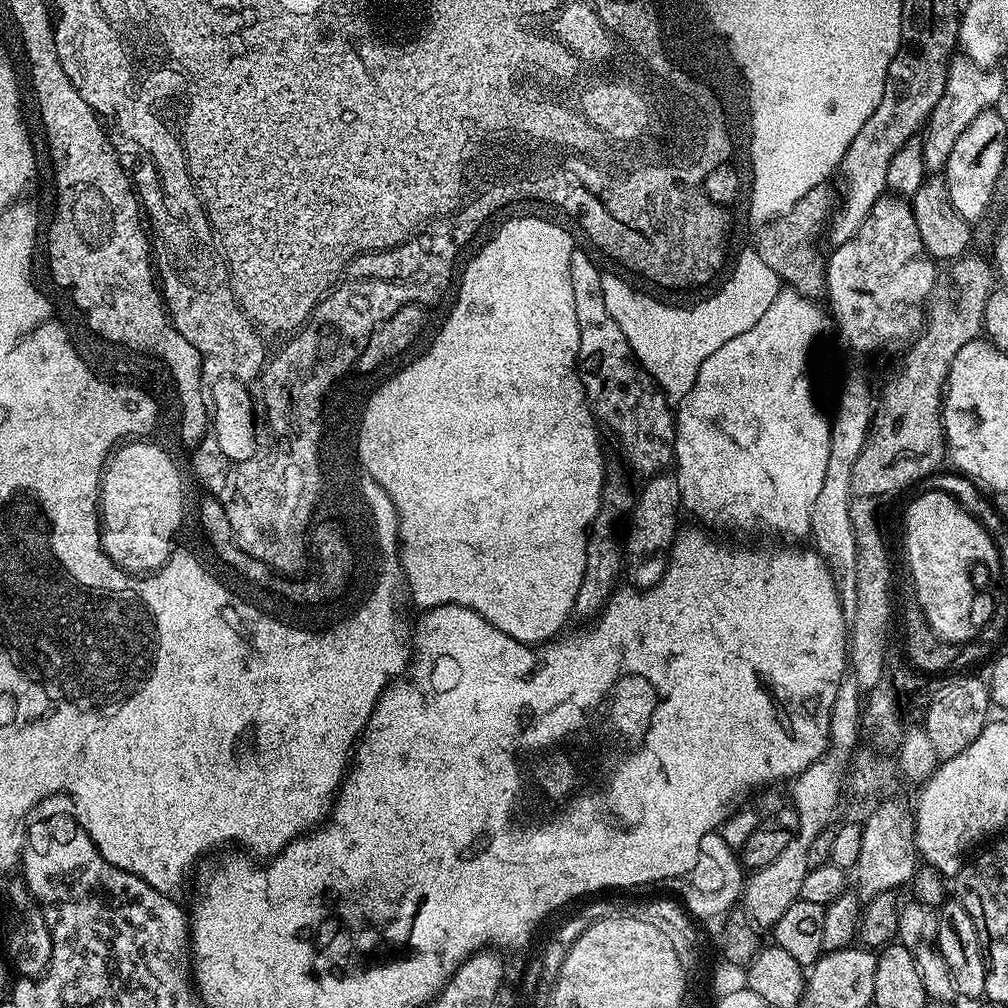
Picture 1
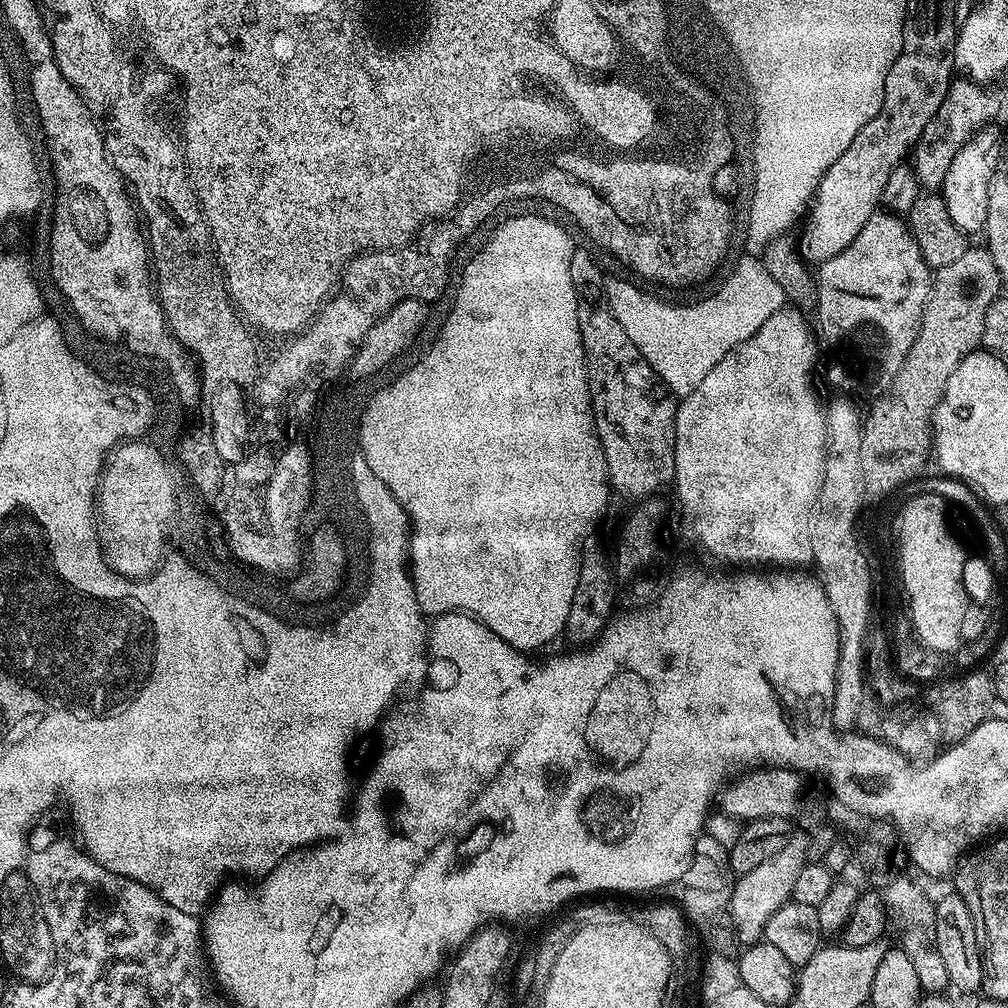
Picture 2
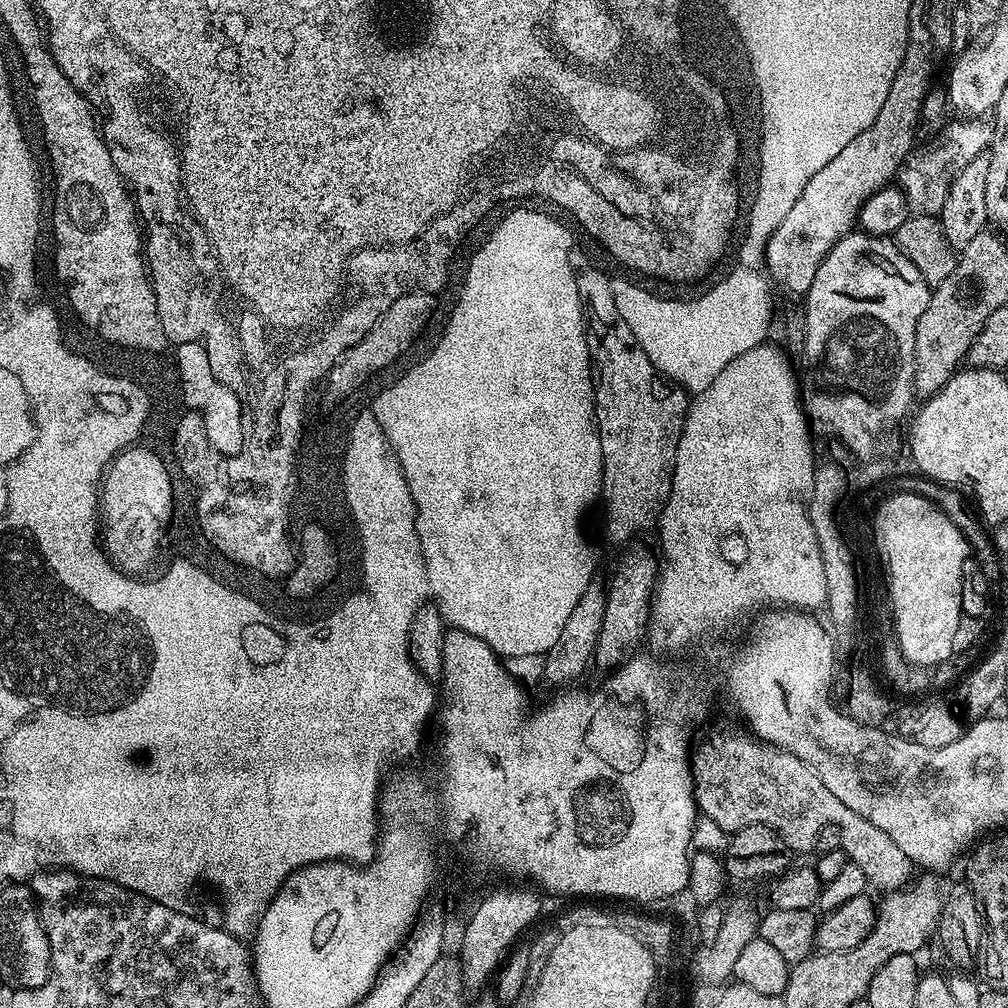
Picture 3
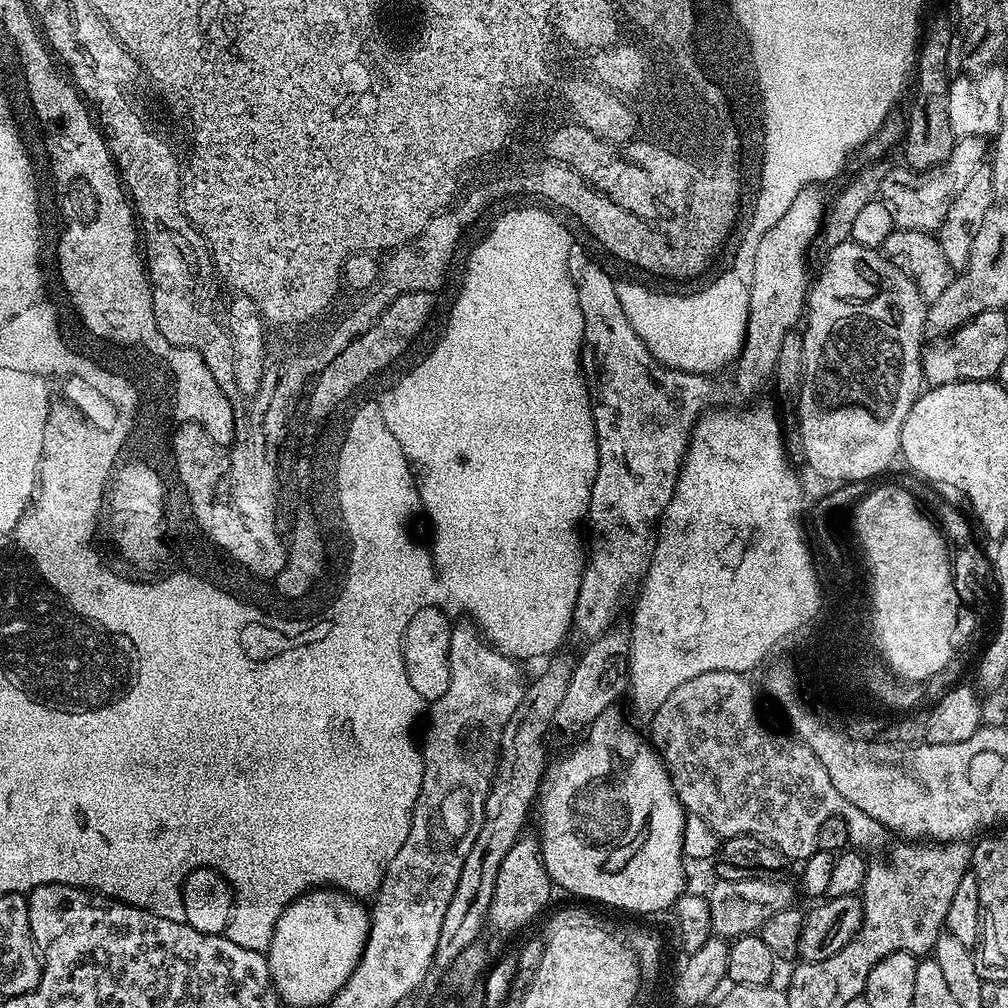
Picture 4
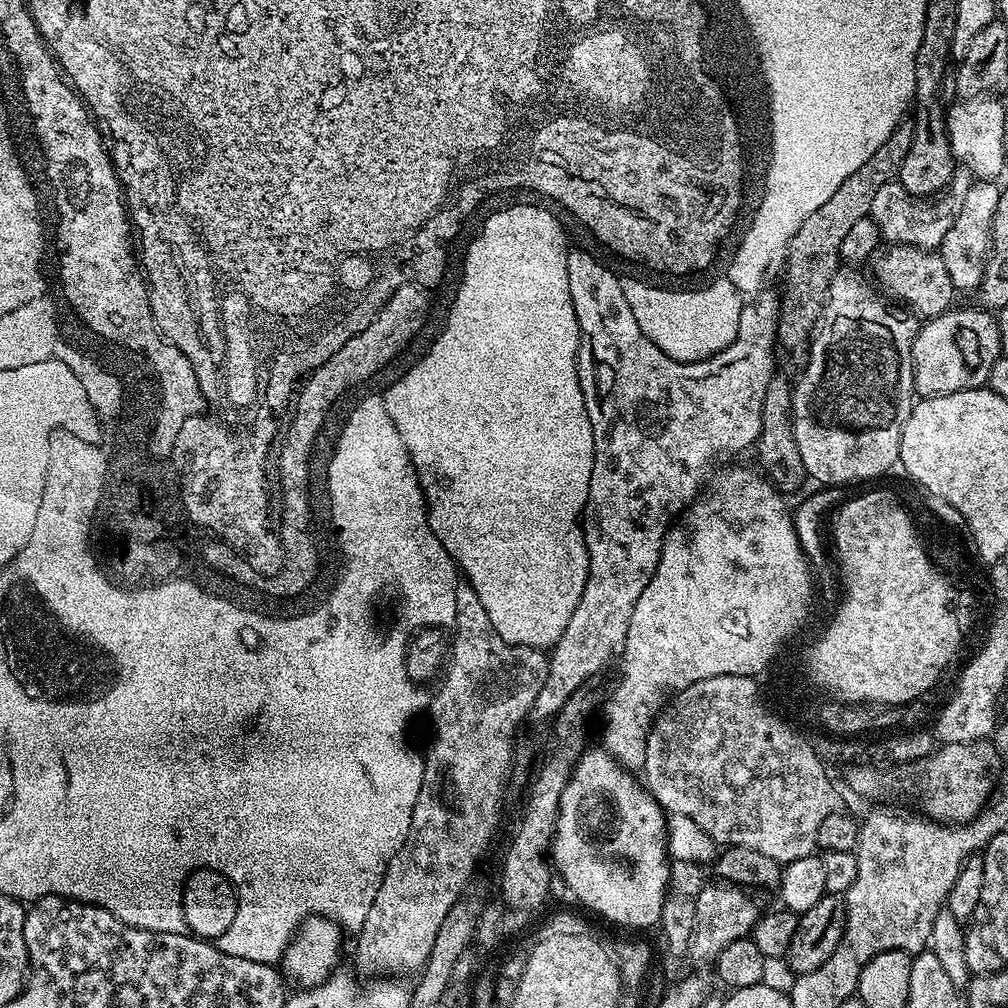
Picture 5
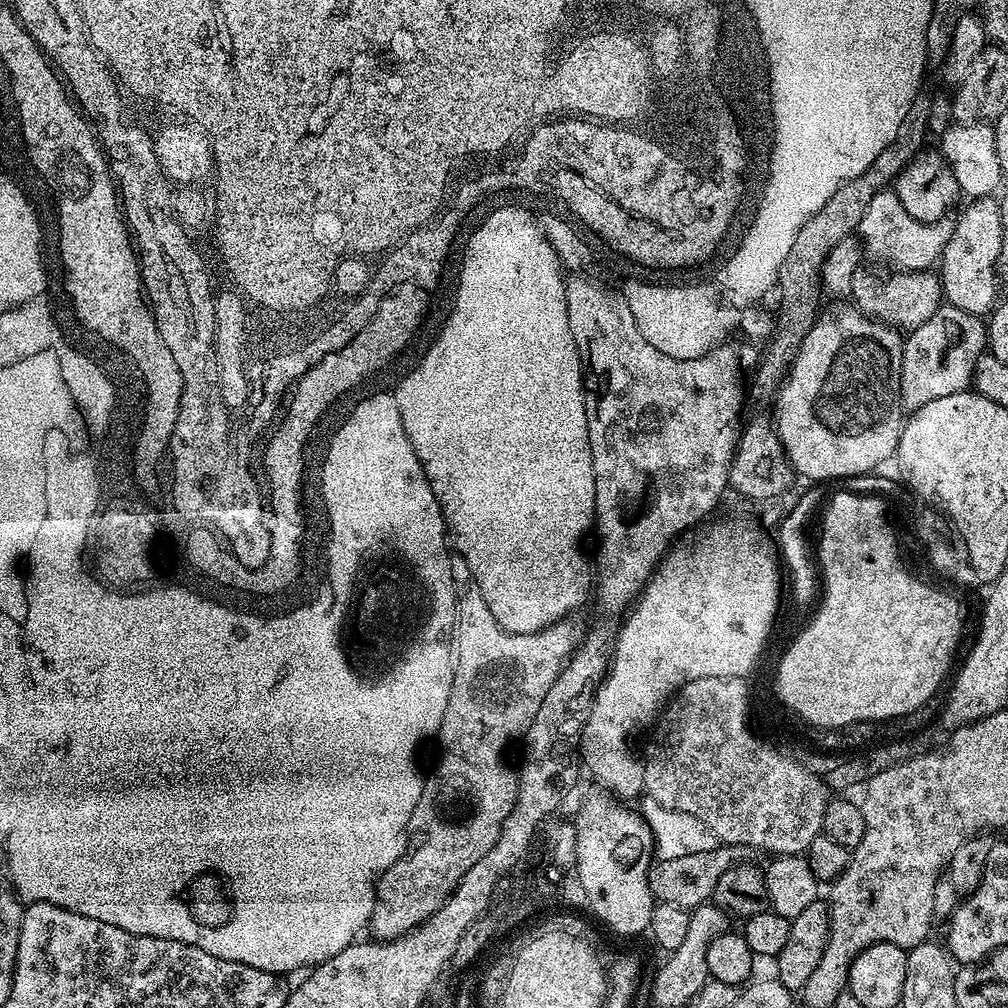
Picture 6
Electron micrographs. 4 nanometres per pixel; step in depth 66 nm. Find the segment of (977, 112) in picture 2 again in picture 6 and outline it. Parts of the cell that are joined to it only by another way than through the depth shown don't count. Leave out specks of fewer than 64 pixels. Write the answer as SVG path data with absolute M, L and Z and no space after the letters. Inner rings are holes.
M883 190L874 194L866 212L862 216L858 229L858 240L863 251L868 252L876 260L889 264L889 269L901 272L921 272L933 267L944 253L946 242L950 242L950 234L954 234L956 221L951 215L943 216L927 224L918 222L918 218L910 218L906 206L896 197L895 191Z

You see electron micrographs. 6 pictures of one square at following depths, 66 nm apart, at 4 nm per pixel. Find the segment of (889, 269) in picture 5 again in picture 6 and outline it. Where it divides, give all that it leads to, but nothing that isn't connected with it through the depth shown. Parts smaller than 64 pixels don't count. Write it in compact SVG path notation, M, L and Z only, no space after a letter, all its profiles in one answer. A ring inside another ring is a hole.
M864 266L857 267L852 276L851 295L856 295L859 307L867 315L885 323L891 324L900 330L911 330L922 326L942 306L942 289L940 277L935 271L923 270L921 272L893 271L892 276L883 280L880 276L872 276L868 280L868 272Z

